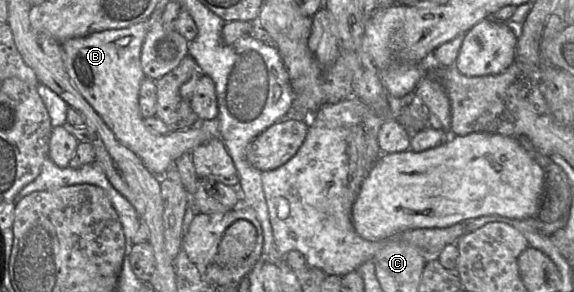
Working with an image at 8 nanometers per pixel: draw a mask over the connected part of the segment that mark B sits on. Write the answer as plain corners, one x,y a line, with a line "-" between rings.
145,20
126,28
109,29
85,37
72,38
61,43
61,48
64,65
74,87
100,115
116,138
141,159
146,169
155,176
163,176
179,156
193,151
199,145
219,135
215,127
209,123
198,123
167,134
154,133
144,125
144,118
139,108
139,90
145,77
141,67
141,49
148,29
149,21

